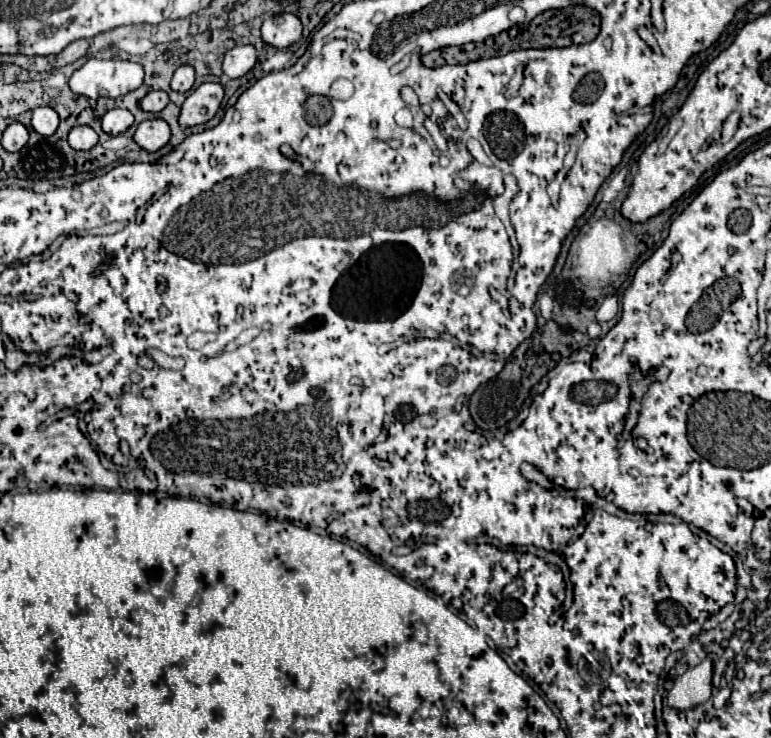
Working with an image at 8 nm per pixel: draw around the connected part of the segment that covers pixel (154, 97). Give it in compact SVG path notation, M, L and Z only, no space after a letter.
M148 91L146 97L140 101L140 107L150 113L158 113L168 105L168 93L164 91Z

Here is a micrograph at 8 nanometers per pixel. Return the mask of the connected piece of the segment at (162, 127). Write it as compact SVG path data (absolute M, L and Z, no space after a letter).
M150 119L136 125L134 141L146 151L158 151L170 139L170 127L164 119Z

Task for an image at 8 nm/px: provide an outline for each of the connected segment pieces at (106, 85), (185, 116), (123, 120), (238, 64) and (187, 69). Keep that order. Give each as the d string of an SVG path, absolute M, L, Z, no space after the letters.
M88 59L70 77L70 89L88 99L122 97L142 85L144 69L136 61Z
M202 83L182 103L180 125L192 127L210 121L216 115L222 97L224 97L224 89L220 83Z
M110 109L102 117L102 131L108 135L120 135L134 123L134 117L128 109Z
M236 45L234 49L226 51L224 61L222 61L222 71L236 79L246 75L256 63L256 49L252 45Z
M180 65L172 77L172 89L186 93L190 91L192 85L194 85L194 69L190 65Z

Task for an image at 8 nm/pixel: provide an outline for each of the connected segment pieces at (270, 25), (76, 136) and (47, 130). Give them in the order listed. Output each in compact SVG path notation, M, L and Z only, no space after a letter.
M292 13L272 15L262 25L262 41L276 49L286 49L300 37L302 37L302 23Z
M76 125L72 127L72 131L68 133L68 143L72 149L92 149L96 143L98 143L98 135L92 127L86 127L86 125Z
M38 107L32 111L32 127L40 135L52 135L58 129L58 113L52 107Z

